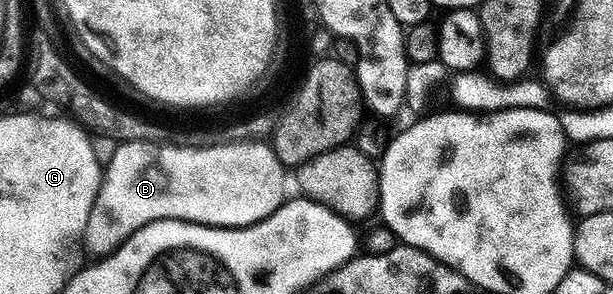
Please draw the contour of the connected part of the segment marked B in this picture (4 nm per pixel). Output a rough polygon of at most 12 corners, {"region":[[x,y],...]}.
{"region":[[128,139],[83,232],[110,255],[158,219],[249,227],[285,202],[263,141]]}

